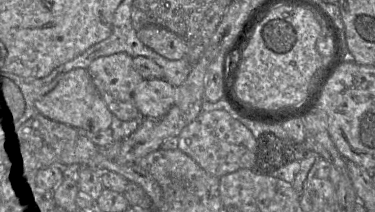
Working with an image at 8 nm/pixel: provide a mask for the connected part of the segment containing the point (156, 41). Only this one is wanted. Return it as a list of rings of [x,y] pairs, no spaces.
[[[158,25],[141,28],[137,37],[145,46],[169,60],[180,60],[188,51],[187,40]]]

